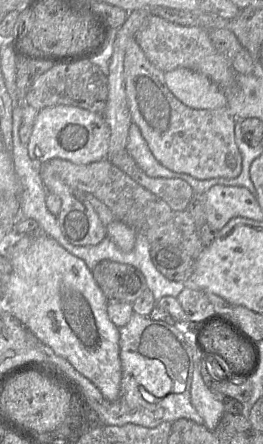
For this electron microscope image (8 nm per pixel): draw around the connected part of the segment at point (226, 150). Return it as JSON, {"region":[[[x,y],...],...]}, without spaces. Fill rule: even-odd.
{"region":[[[135,38],[128,39],[124,57],[124,80],[131,119],[140,129],[154,157],[167,169],[200,180],[238,177],[242,170],[242,157],[234,136],[236,118],[232,116],[229,108],[226,106],[205,110],[184,105],[168,89],[164,73],[147,59]]]}

